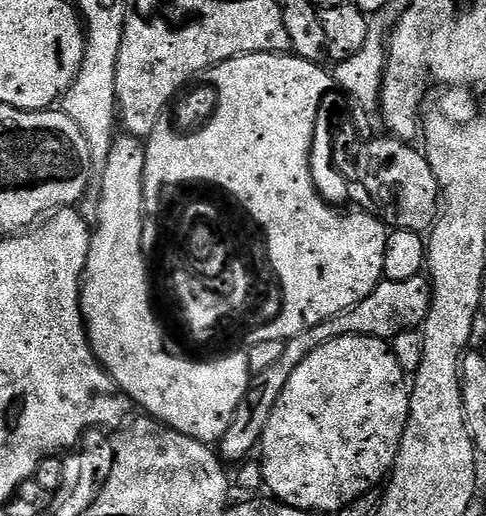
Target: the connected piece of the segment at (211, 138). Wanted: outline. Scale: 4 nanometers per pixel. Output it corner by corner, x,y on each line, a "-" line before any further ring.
250,53
244,57
234,57
228,61
223,61
220,65
214,66
209,73
210,84
215,85
221,90
221,107
219,108
219,117
215,117
215,121
211,125
211,129
206,129
203,133
199,133
199,137
190,137
189,139
181,139
180,137
171,137
171,129
163,129
163,125
159,125
159,129
153,129
155,137
149,135
145,138
145,145
149,149
145,160
147,161
147,194
149,194
149,199
153,200
155,197
155,189
159,189
160,183
170,183
170,181
187,181
187,177
211,177
211,181
220,181
222,185
227,185
227,190
235,192
237,194
237,199
242,199
245,202
245,207
251,208
251,213
254,217
259,217
259,222
263,225
267,225
267,238
271,241
271,257
275,257
275,266
277,266
277,271
283,273
283,286
285,287
285,312
283,312
283,317
279,317
279,321
273,321
270,324
269,329
263,329
263,333
259,332
258,336
255,337
255,341
259,343
265,343
265,339
277,339
278,341
288,341
293,339
293,335
301,335
301,331
309,331
309,327
317,327
317,323
325,323
329,318
336,317
338,313
346,313
347,310
352,309
357,303
361,303
361,299
365,299
371,294
374,289
379,285
379,282
384,280
383,275
383,264
385,263
385,247
387,246
387,234
389,232
388,226
384,224
378,216
370,217
367,213
343,213
347,211
340,211
336,206
328,205
324,201
323,196
317,191
317,187
313,183
313,175
311,174
311,144
315,138
315,124
317,123
317,111
321,107
321,99
326,93
332,92
333,89
333,77
330,72
327,73
323,70
324,66
322,64
306,61
300,57
294,55
288,55
286,53

